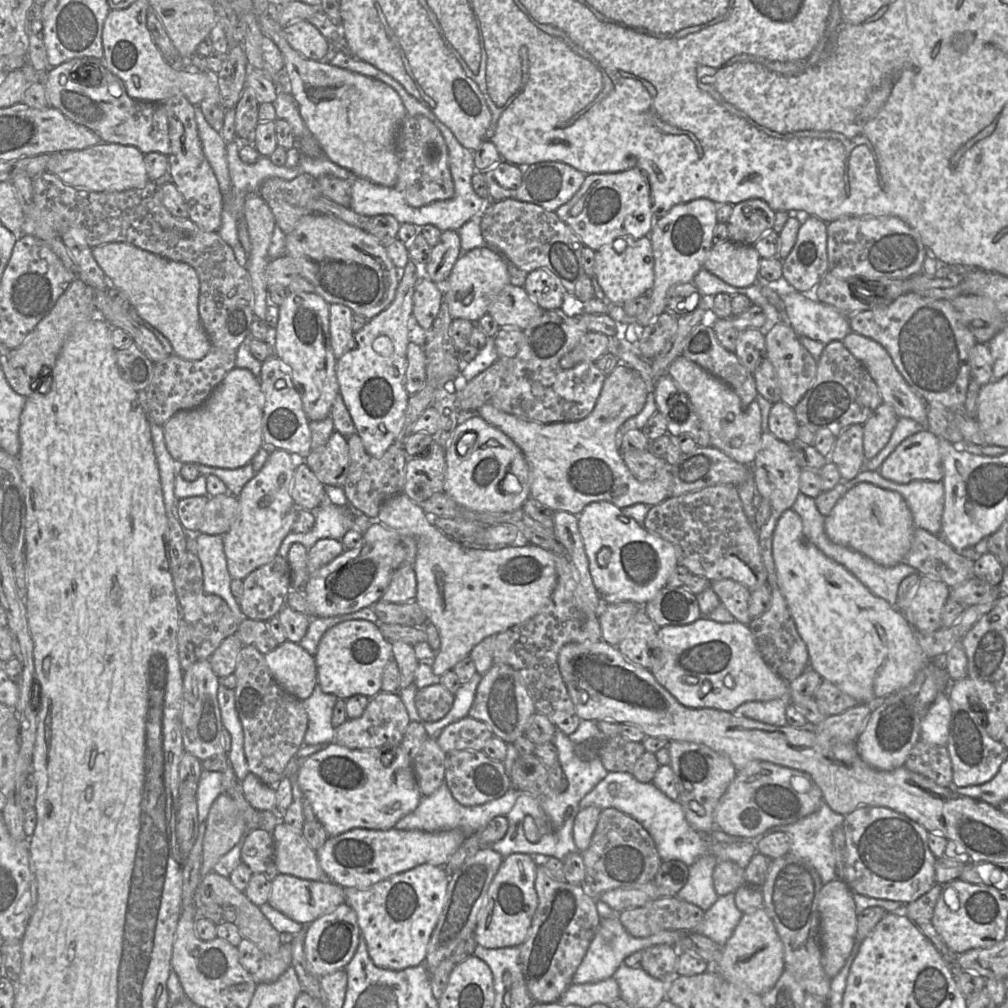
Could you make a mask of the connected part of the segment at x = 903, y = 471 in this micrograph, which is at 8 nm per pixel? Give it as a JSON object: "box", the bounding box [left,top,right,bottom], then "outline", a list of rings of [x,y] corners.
{"box":[878,428,944,484],"outline":[[[924,428],[902,441],[878,472],[883,478],[899,484],[914,480],[942,481],[944,468],[939,443],[940,438]]]}

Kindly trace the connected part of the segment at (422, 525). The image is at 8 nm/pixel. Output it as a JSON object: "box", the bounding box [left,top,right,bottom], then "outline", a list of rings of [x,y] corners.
{"box":[380,493,557,676],"outline":[[[405,493],[387,499],[380,507],[381,525],[411,536],[417,544],[413,568],[416,574],[416,602],[427,621],[435,625],[440,637],[440,648],[432,661],[432,671],[442,676],[450,671],[483,639],[496,636],[535,616],[548,602],[557,585],[554,554],[535,545],[507,546],[498,549],[471,548],[446,536],[432,524],[432,517]]]}

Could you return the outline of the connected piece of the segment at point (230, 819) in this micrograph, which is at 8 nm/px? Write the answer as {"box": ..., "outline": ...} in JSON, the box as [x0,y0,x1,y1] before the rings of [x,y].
{"box":[200,793,247,882],"outline":[[[221,793],[215,799],[205,823],[200,882],[247,831],[245,820],[228,793]]]}

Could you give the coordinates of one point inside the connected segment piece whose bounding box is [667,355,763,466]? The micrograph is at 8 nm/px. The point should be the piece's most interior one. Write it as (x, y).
(737, 433)

